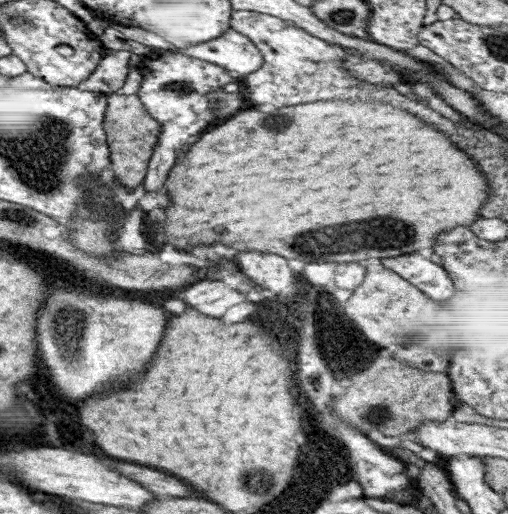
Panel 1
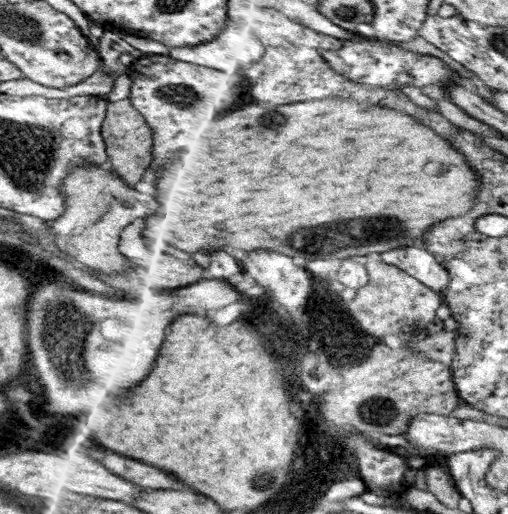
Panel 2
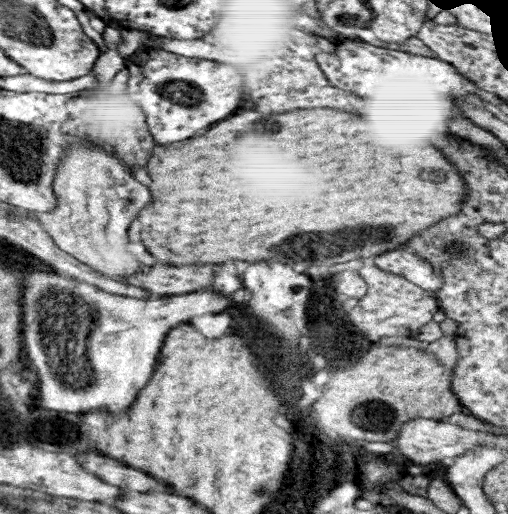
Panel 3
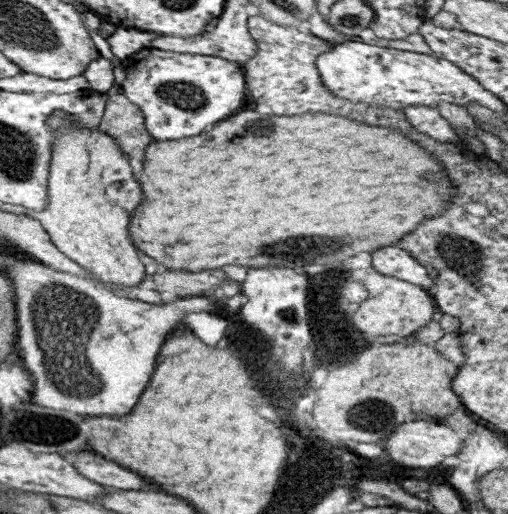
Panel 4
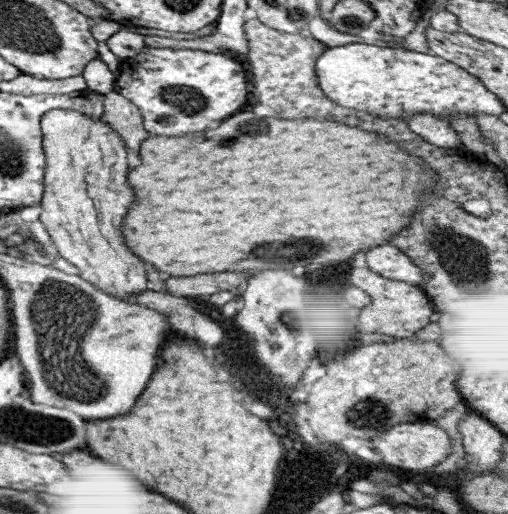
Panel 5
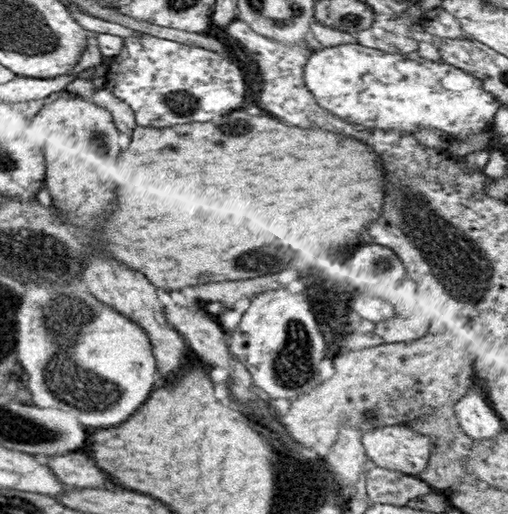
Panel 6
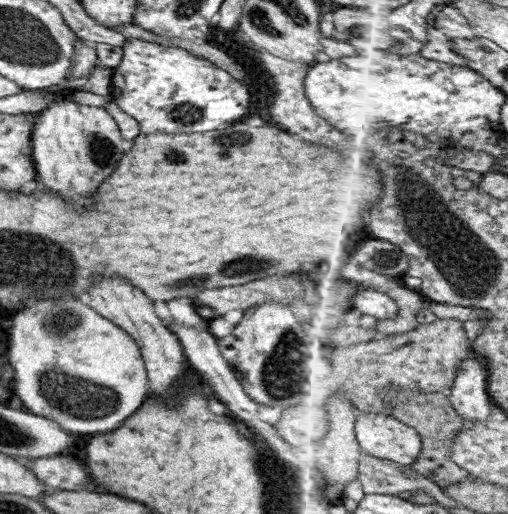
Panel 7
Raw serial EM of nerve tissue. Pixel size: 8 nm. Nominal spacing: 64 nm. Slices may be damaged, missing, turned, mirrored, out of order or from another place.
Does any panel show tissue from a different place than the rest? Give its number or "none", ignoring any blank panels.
none

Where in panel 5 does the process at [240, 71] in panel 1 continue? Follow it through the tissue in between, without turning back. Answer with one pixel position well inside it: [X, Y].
[229, 37]

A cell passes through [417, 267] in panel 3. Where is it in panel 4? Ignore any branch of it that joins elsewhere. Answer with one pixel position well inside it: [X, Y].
[392, 261]

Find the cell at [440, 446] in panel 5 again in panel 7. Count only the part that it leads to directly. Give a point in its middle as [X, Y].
[381, 435]

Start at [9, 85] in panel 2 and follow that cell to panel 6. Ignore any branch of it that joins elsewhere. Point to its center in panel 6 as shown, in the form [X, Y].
[20, 88]

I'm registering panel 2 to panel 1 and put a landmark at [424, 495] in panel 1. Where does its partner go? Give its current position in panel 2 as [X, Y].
[426, 490]

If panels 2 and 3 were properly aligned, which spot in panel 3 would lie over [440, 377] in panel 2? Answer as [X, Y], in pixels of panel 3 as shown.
[438, 382]

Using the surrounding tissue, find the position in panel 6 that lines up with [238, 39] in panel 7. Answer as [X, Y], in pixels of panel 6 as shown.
[234, 29]

